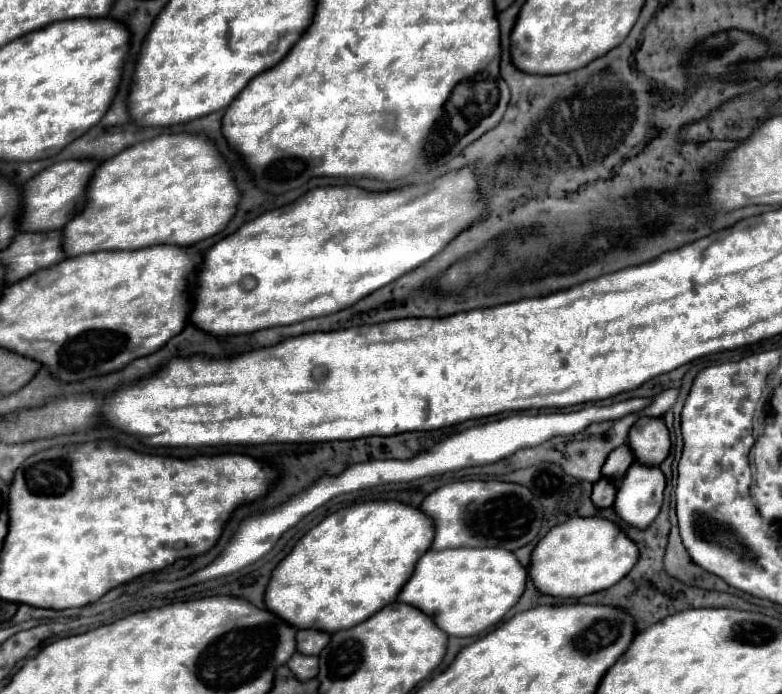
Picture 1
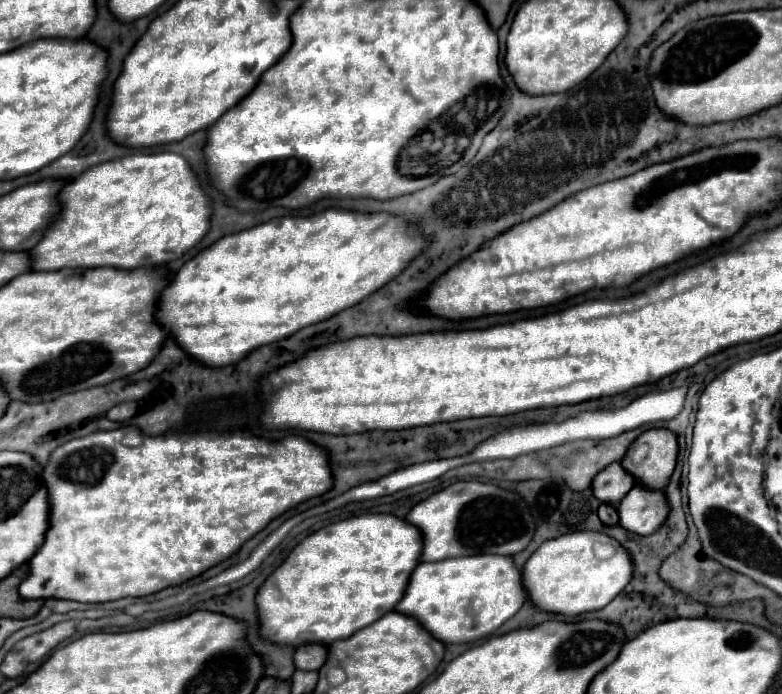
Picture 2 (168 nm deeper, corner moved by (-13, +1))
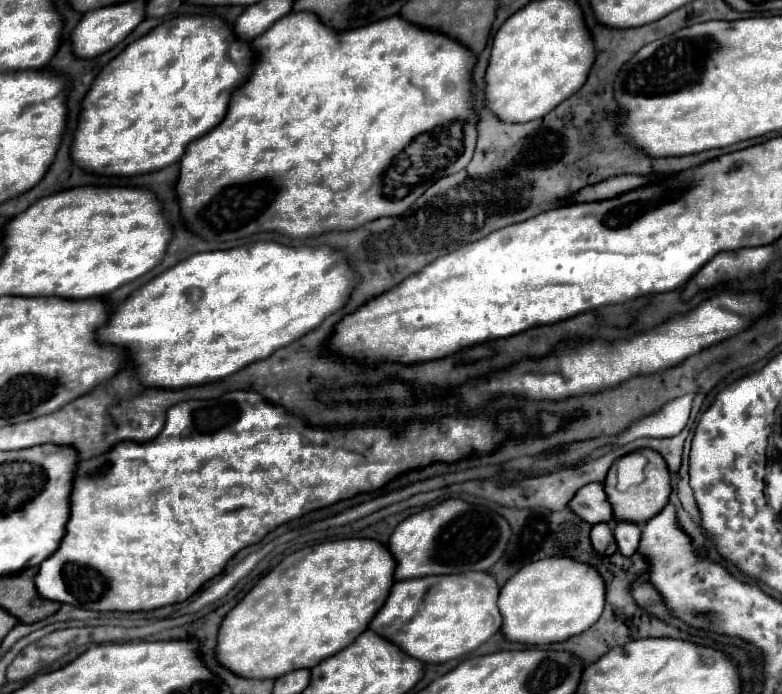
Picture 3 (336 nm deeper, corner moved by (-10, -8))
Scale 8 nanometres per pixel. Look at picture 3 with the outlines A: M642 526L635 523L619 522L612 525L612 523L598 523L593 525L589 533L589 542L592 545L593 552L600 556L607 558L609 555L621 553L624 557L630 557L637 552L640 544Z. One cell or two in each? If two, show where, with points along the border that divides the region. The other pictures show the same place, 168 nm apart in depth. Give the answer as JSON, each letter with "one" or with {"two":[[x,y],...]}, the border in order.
{"A":{"two":[[613,525],[612,533],[617,552]]}}

